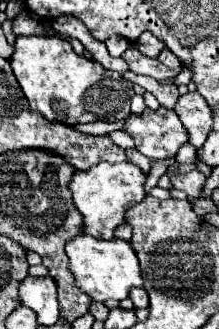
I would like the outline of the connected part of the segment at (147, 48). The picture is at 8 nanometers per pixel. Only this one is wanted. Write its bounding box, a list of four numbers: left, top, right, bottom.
[135,33,165,57]

